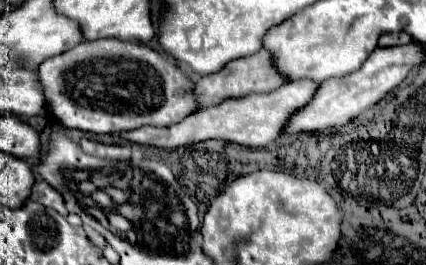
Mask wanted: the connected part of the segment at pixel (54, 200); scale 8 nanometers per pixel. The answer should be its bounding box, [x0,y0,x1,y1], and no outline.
[30,180,68,216]

